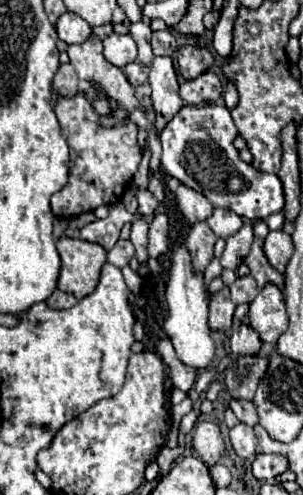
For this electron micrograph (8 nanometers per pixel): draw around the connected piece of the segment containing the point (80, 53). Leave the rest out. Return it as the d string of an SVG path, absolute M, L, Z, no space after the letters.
M91 34L83 44L73 44L73 46L69 46L69 48L67 48L67 54L69 54L69 60L71 60L71 64L73 64L73 68L77 70L77 74L79 74L81 80L95 82L95 84L97 84L99 88L103 88L111 98L115 98L115 100L119 102L119 106L121 106L121 110L112 112L111 115L101 117L99 122L103 127L111 128L117 126L117 124L121 124L121 120L127 118L127 112L129 112L129 110L135 110L135 108L139 106L139 100L137 100L135 92L133 92L133 86L127 82L127 78L125 78L125 74L121 72L121 68L117 68L117 66L113 66L111 62L105 60L105 56L103 56L103 44L101 44L101 40L99 40L95 34Z

